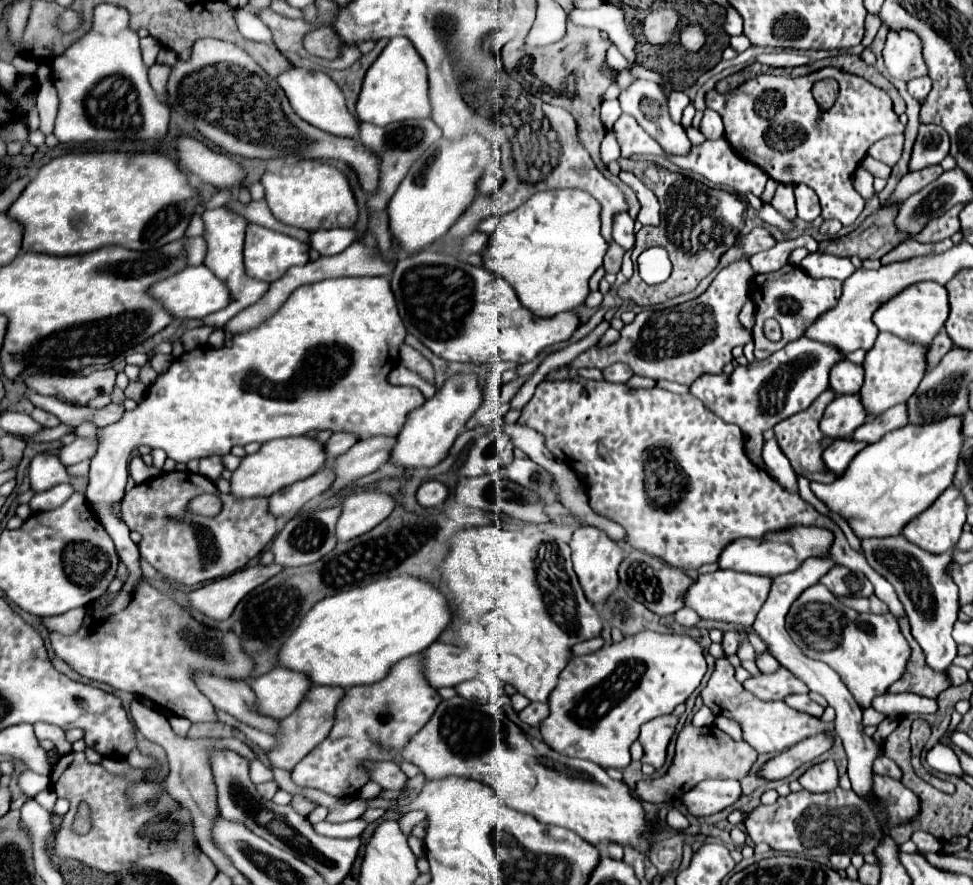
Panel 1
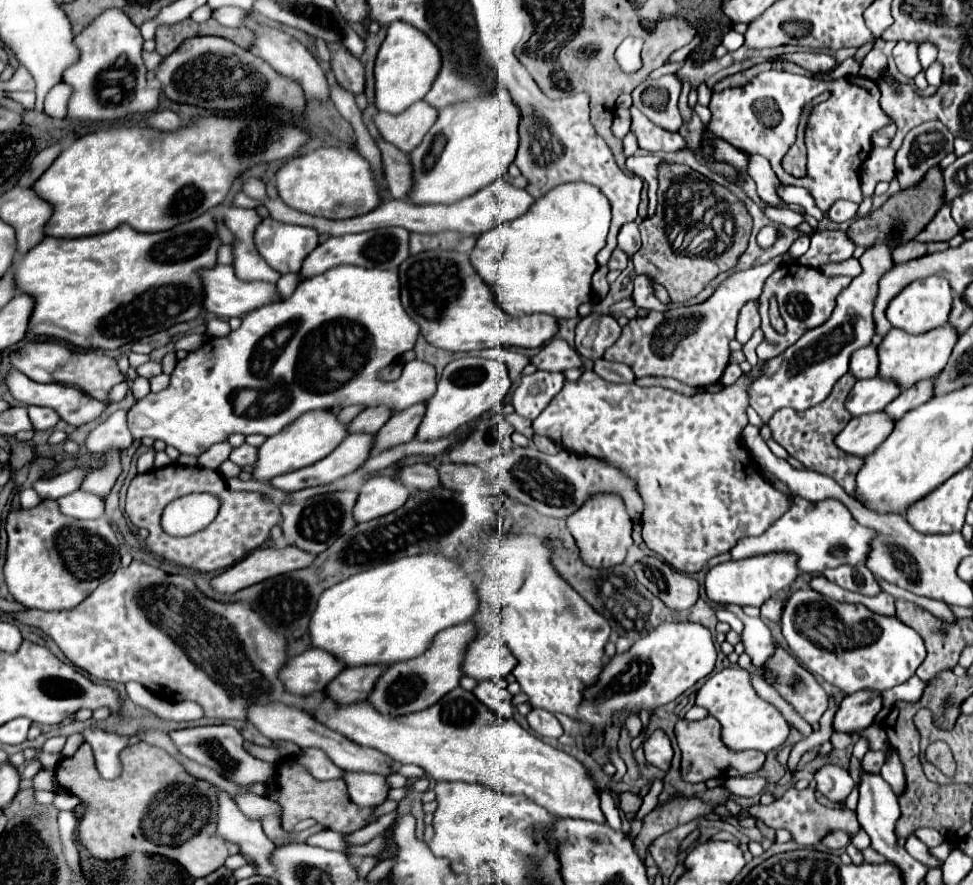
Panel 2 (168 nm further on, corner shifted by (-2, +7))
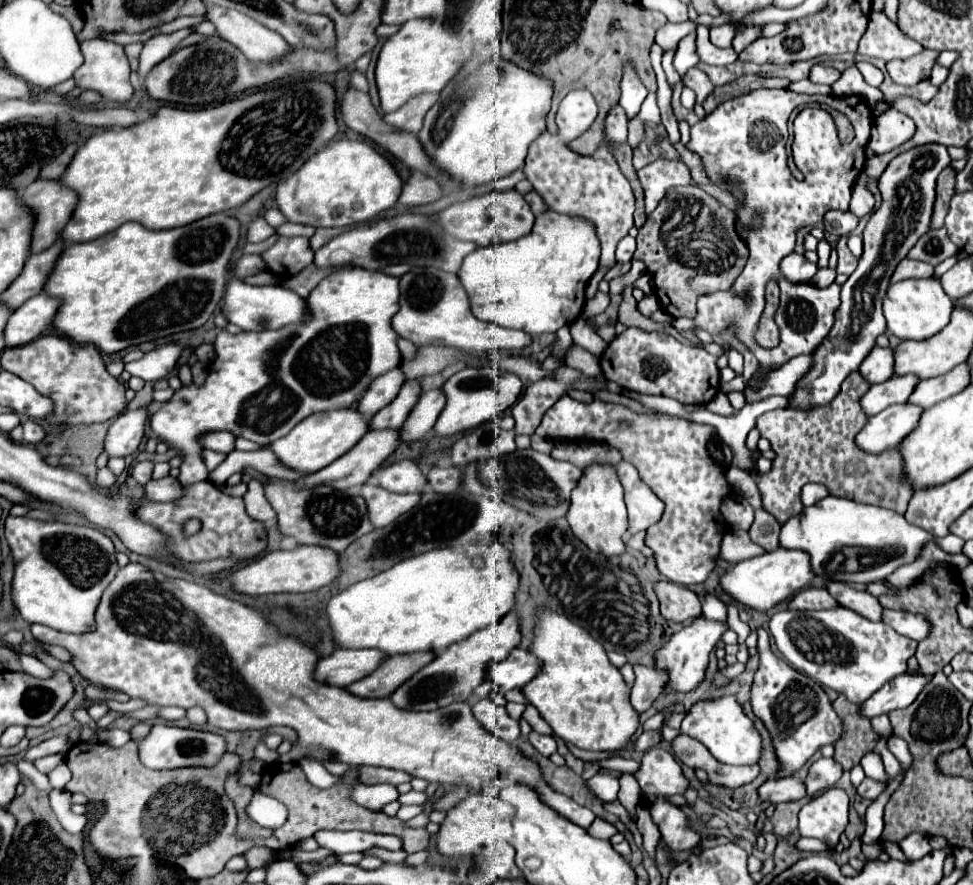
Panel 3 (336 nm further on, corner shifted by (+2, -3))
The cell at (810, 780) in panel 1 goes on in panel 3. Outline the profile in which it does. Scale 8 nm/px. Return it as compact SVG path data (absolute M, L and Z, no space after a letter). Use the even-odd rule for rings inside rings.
M829 787L799 811L799 833L815 837L835 849L847 825L849 797L839 787Z

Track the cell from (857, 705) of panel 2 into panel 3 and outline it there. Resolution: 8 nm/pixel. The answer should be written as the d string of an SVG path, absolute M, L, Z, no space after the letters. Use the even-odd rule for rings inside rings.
M907 673L905 677L895 677L893 681L885 683L877 693L873 693L867 701L863 701L859 713L867 719L873 719L893 709L903 709L921 693L927 681L929 679L921 673L917 675Z

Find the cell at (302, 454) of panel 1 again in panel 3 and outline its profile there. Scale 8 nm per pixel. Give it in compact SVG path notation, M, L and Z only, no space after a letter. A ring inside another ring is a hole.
M355 409L315 413L313 417L301 421L301 425L295 425L295 429L291 429L291 433L287 433L285 437L273 441L269 449L277 455L279 463L285 465L287 469L299 473L313 473L327 467L329 463L333 463L333 459L341 457L343 453L347 453L359 441L359 437L369 431L367 421L369 419L361 417Z

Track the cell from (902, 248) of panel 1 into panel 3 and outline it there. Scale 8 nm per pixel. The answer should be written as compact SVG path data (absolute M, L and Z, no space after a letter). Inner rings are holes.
M905 257L895 273L893 273L893 283L903 281L903 279L913 279L913 277L931 277L933 275L933 265L925 263L925 261L913 261L909 257Z

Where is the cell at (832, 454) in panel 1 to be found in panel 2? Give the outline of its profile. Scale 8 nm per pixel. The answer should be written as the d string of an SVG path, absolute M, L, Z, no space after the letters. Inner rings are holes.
M881 411L873 415L853 417L849 425L837 435L835 443L849 455L867 457L875 451L875 447L879 447L885 441L885 437L891 435L893 427L893 419L885 419Z

